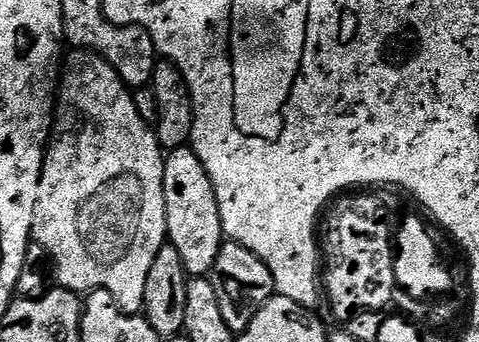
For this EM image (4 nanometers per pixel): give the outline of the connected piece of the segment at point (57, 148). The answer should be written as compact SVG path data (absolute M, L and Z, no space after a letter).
M91 49L71 50L72 54L62 61L62 72L58 82L56 112L52 118L52 135L48 138L48 148L44 150L44 166L38 183L38 199L34 203L34 219L32 220L31 240L41 245L48 253L48 260L54 274L54 281L61 289L69 289L77 295L87 295L94 289L105 289L114 295L116 306L124 313L139 314L144 307L146 295L146 275L150 275L150 267L154 267L154 259L158 259L158 251L168 241L168 220L166 219L166 195L164 194L164 159L165 150L160 147L153 126L143 121L138 115L136 103L129 86L110 67L110 63L99 53Z

